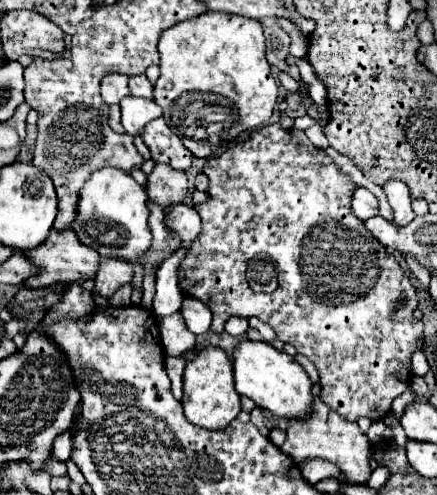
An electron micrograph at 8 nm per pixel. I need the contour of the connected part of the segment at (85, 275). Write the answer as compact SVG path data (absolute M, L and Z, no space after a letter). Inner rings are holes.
M51 230L45 244L23 252L29 262L39 270L37 276L31 276L29 280L25 280L27 288L45 288L53 282L83 282L83 280L91 280L97 274L97 264L99 264L99 252L93 252L93 248L85 248L85 244L81 244L77 240L77 236L73 236L71 230Z

